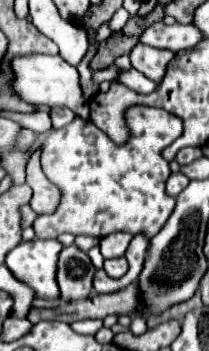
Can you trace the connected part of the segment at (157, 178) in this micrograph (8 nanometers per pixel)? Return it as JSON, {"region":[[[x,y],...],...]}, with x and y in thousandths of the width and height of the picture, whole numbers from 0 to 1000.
{"region":[[[641,302],[612,313],[612,359],[622,399],[593,416],[555,416],[450,348],[392,336],[354,336],[325,359],[230,376],[201,484],[239,519],[287,530],[297,575],[258,610],[177,618],[153,641],[172,678],[249,681],[297,661],[450,678],[545,661],[679,661],[699,678],[756,667],[842,575],[785,541],[813,473],[775,450],[775,427],[871,382],[871,348],[794,313]]]}

